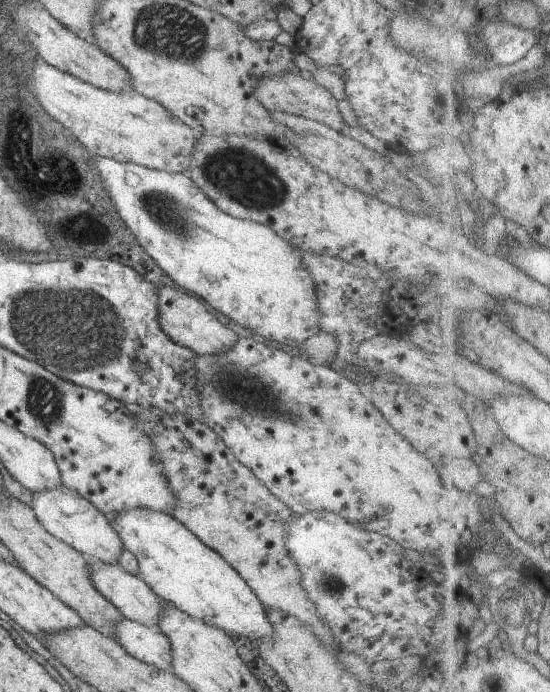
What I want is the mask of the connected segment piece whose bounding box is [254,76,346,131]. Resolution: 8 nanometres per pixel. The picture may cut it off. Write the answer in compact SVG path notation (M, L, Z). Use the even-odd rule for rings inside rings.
M272 76L272 78L264 78L258 82L258 86L254 88L254 94L270 112L285 112L299 117L321 122L328 125L334 130L343 130L346 123L342 114L338 110L338 101L329 90L324 86L316 84L314 80L304 80L297 77L289 76Z

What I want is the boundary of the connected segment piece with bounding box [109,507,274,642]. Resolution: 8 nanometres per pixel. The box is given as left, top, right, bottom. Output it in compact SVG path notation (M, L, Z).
M133 507L119 513L109 526L120 538L126 551L134 554L139 563L141 579L160 600L171 603L185 614L202 620L205 624L215 625L230 637L246 637L250 641L270 640L274 628L268 620L266 608L247 586L247 583L212 548L203 544L190 530L186 529L170 514L149 510L145 507Z

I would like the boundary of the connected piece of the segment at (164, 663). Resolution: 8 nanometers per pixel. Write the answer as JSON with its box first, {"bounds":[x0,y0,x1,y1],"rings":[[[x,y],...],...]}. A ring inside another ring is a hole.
{"bounds":[113,616,174,673],"rings":[[[122,616],[113,626],[113,637],[133,658],[156,669],[174,673],[168,638],[156,628]]]}

